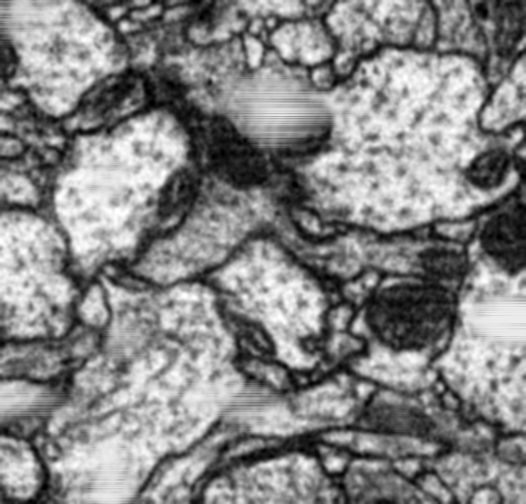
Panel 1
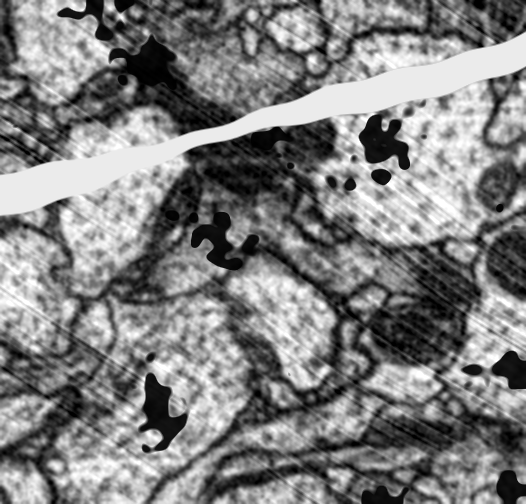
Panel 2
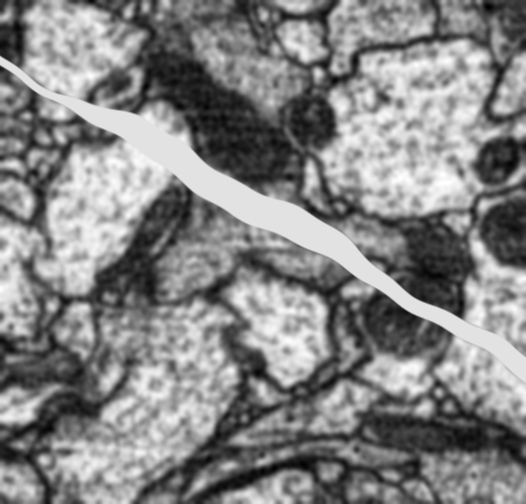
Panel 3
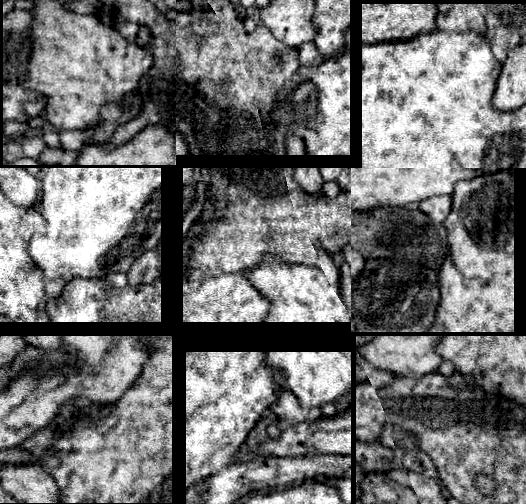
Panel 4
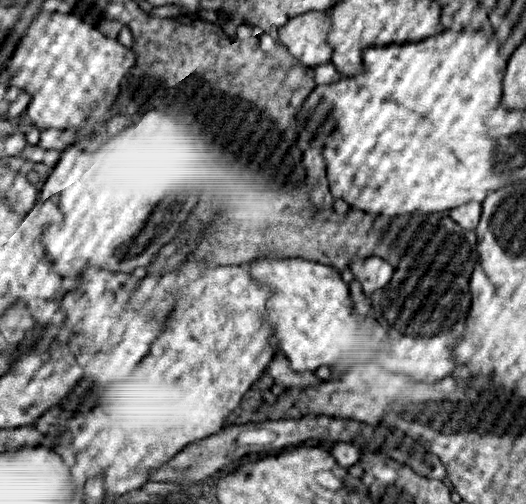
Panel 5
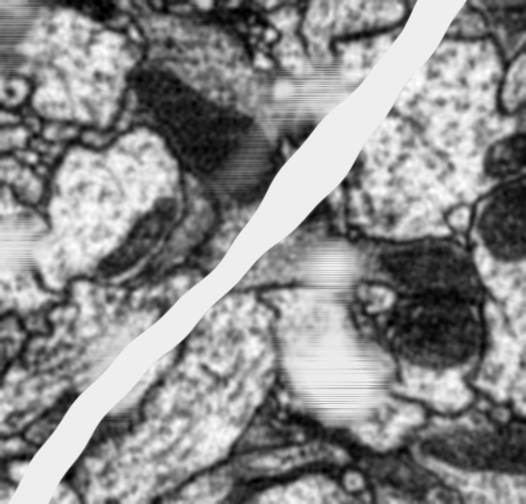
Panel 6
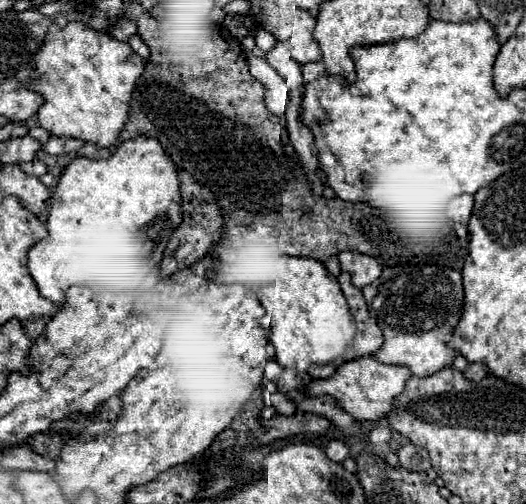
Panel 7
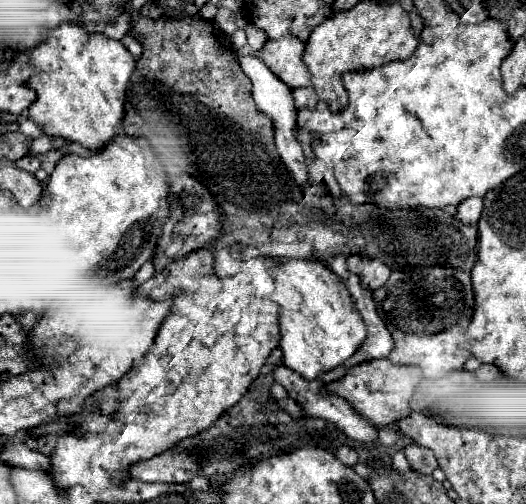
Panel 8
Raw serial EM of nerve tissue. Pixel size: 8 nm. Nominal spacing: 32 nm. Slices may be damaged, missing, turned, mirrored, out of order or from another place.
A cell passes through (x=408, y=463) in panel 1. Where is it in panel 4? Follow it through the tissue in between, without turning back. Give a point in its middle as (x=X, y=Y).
(x=400, y=477)

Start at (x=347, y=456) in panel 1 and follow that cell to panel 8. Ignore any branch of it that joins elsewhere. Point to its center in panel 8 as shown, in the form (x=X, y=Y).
(x=346, y=455)

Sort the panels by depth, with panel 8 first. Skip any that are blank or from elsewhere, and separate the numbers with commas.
8, 7, 6, 5, 4, 3, 2, 1

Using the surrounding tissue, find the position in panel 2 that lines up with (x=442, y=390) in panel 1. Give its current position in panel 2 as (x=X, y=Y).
(x=445, y=400)

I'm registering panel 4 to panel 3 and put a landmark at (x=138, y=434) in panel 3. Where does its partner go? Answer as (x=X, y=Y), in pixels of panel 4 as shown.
(x=152, y=428)

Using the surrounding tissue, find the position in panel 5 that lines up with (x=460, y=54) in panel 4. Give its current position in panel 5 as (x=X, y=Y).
(x=465, y=56)

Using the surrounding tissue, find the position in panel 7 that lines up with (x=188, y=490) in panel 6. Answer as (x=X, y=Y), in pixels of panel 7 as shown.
(x=166, y=482)

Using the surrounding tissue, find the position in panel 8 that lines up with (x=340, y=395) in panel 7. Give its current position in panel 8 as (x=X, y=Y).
(x=349, y=398)

